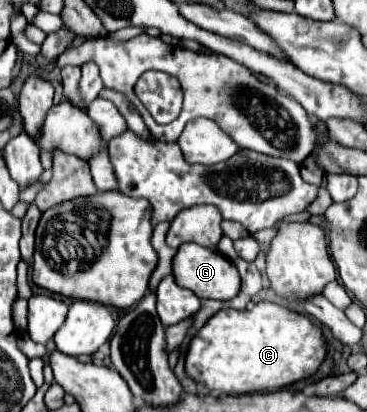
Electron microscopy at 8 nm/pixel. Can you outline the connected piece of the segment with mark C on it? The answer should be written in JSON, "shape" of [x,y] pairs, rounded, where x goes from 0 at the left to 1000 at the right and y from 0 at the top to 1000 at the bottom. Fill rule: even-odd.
{"shape":[[[706,733],[689,752],[613,748],[575,767],[526,816],[504,859],[504,903],[531,932],[613,956],[689,956],[766,947],[847,913],[886,874],[875,801],[798,752],[744,733]]]}

